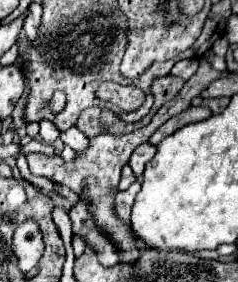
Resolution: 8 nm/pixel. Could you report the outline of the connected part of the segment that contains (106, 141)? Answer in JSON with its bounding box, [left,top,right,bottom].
[28,61,220,263]

